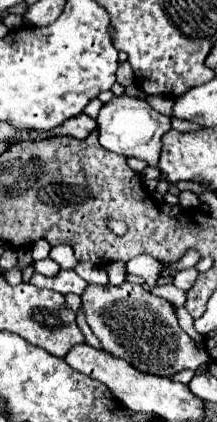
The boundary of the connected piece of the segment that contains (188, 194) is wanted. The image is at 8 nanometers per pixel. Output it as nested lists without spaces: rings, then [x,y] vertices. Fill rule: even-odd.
[[[182,191],[179,194],[179,200],[179,205],[183,210],[197,208],[201,204],[198,197],[191,191]]]

